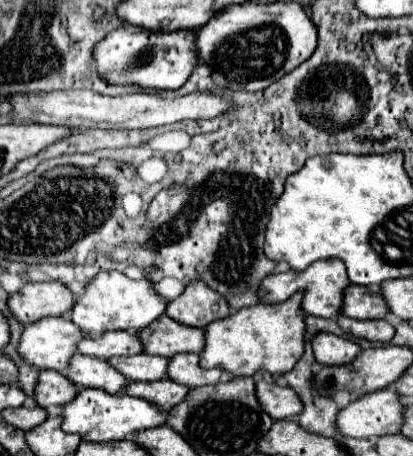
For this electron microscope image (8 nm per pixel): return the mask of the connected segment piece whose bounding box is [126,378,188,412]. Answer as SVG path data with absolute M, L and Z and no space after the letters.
M156 380L150 384L138 384L138 382L130 382L126 392L130 396L138 396L142 400L150 400L152 404L158 404L162 410L170 410L176 404L180 404L184 400L184 396L188 394L186 386L174 384L172 380Z

